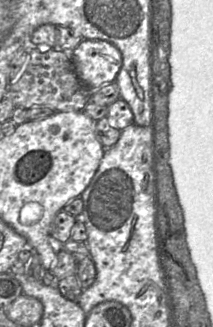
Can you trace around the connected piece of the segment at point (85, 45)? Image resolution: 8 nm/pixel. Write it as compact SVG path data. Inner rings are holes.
M82 39L69 53L77 77L91 90L113 83L122 66L121 52L106 40Z

